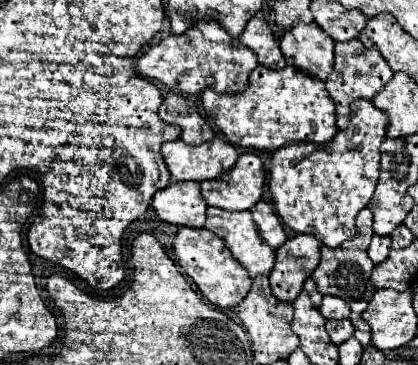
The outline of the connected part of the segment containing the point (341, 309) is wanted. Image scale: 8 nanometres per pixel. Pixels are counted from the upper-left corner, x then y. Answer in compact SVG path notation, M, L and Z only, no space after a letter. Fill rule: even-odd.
M326 295L322 299L322 305L320 305L320 313L326 317L326 319L346 319L350 315L350 305L344 301L344 299L338 299L334 295Z

